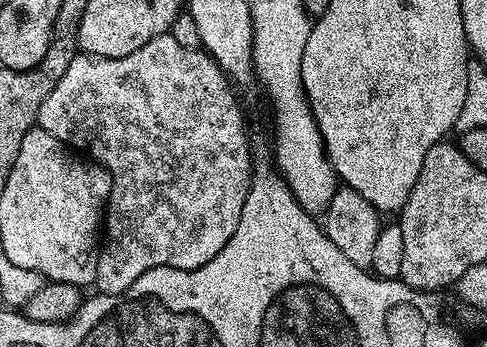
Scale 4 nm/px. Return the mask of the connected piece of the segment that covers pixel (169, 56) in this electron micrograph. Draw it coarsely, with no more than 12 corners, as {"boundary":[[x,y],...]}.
{"boundary":[[171,33],[78,53],[38,126],[112,178],[95,290],[234,237],[252,143]]}

